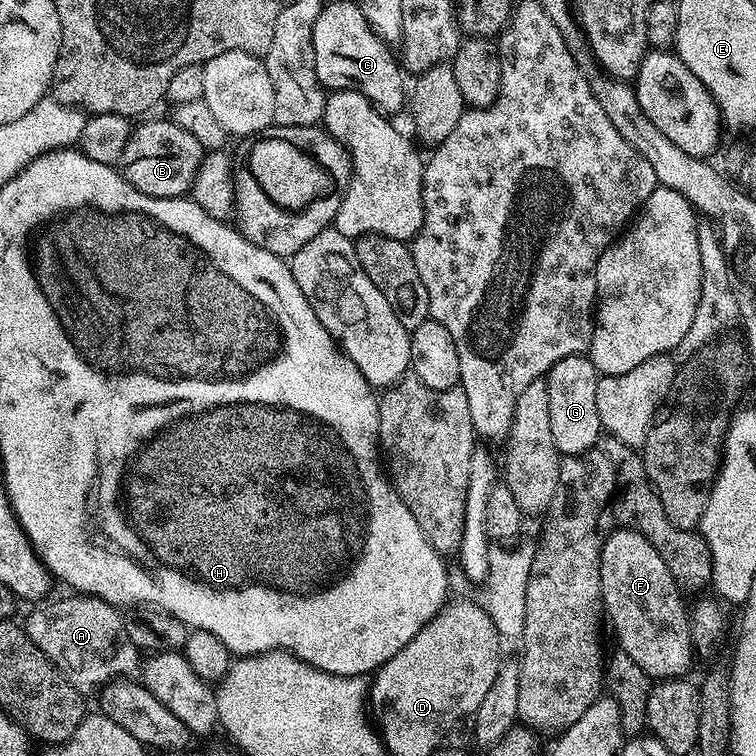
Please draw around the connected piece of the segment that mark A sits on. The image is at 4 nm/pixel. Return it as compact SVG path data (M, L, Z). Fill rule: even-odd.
M67 595L53 604L44 602L33 607L36 609L22 624L30 642L34 642L82 694L95 693L113 680L135 677L142 668L142 653L130 642L125 617L120 617L121 609L96 596Z

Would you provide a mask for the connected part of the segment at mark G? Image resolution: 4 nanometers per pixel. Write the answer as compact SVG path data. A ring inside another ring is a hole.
M581 354L554 362L546 377L550 390L550 434L554 434L554 446L566 456L581 456L602 439L598 418L598 382L601 373L596 371L591 359Z

